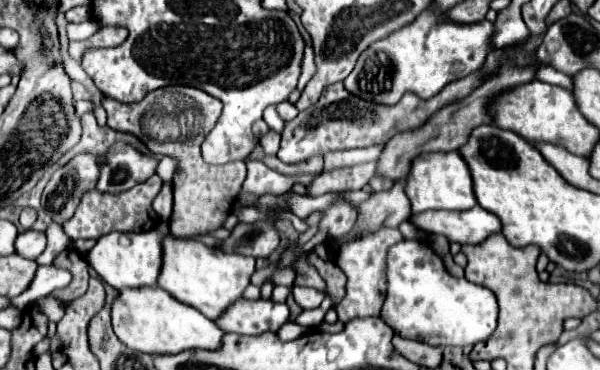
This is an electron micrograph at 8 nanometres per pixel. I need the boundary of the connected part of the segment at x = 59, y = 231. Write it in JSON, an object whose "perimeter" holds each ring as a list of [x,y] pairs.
{"perimeter":[[[50,223],[46,227],[46,237],[48,237],[48,247],[40,253],[40,257],[36,257],[38,265],[50,265],[54,261],[54,257],[64,251],[70,243],[70,237],[64,233],[64,229],[58,223]]]}

